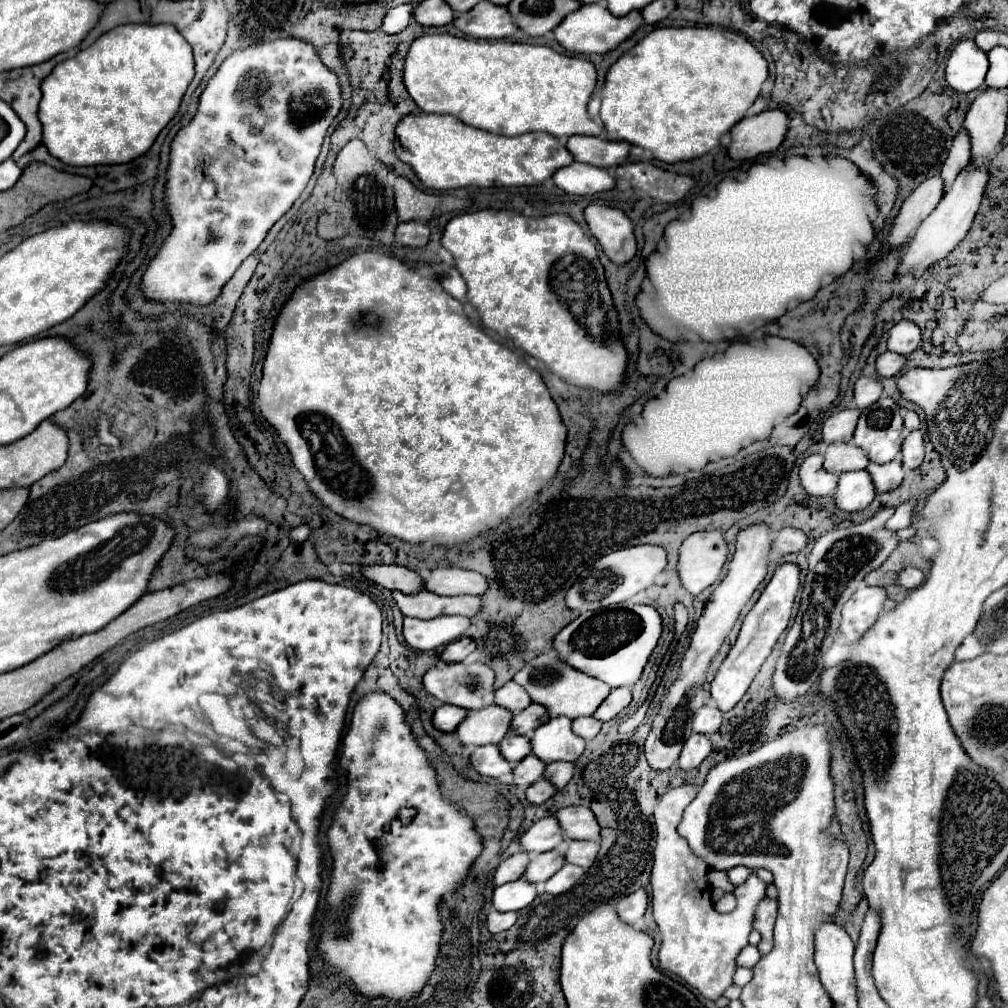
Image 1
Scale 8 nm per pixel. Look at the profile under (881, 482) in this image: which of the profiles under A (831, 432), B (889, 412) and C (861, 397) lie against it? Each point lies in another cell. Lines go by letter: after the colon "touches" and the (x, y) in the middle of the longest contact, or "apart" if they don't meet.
A: apart
B: touches (883, 463)
C: apart

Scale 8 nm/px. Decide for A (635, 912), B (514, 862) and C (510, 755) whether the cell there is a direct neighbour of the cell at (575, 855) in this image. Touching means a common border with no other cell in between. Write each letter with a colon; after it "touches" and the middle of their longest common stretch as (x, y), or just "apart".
A: apart
B: apart
C: apart

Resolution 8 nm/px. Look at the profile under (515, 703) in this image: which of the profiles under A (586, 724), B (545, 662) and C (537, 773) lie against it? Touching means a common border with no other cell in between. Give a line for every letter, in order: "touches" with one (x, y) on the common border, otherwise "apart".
A: apart
B: touches (523, 689)
C: apart

